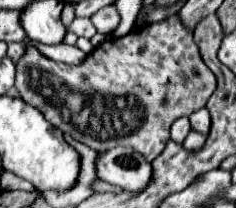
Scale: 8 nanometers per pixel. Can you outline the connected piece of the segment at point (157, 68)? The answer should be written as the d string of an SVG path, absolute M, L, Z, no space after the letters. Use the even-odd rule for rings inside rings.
M168 17L160 23L152 23L148 27L130 31L120 39L108 39L98 45L80 65L64 65L44 57L36 47L26 45L22 57L16 61L16 89L20 97L36 107L54 127L62 133L72 135L76 141L86 143L96 153L106 153L116 145L132 147L134 151L142 153L146 159L154 159L162 153L164 143L170 137L170 127L178 117L192 115L194 111L206 107L206 101L216 89L216 77L212 71L202 63L198 55L198 47L192 41L192 33L186 31L178 17ZM92 95L106 95L108 111L110 113L92 113L90 111L90 97Z

